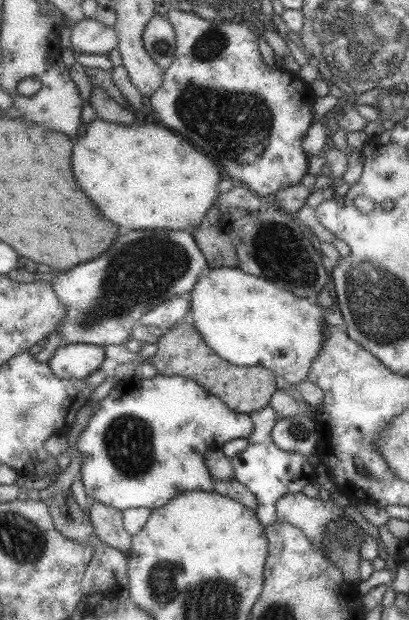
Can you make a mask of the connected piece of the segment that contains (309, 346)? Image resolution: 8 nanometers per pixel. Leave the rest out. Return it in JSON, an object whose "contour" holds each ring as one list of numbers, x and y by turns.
{"contour":[[221,266,208,268,208,275,197,278,192,290,189,292,188,313,186,318,187,320,190,320,190,324,199,332,201,339,207,344,207,347,209,347,211,351,214,351,219,358,225,360,225,362,242,367,260,366,264,369,269,369,274,375,280,376,283,380,289,382,292,387,307,379,309,364,313,363,317,350,320,348,322,342,322,327,326,324,323,320,323,315,325,315,323,309,326,310,325,307,321,307,316,303,309,303,308,299,299,299,299,297,291,295,289,291,277,289,273,283,269,283,266,279,257,277,256,275,249,275,244,271,241,271,238,267]]}

